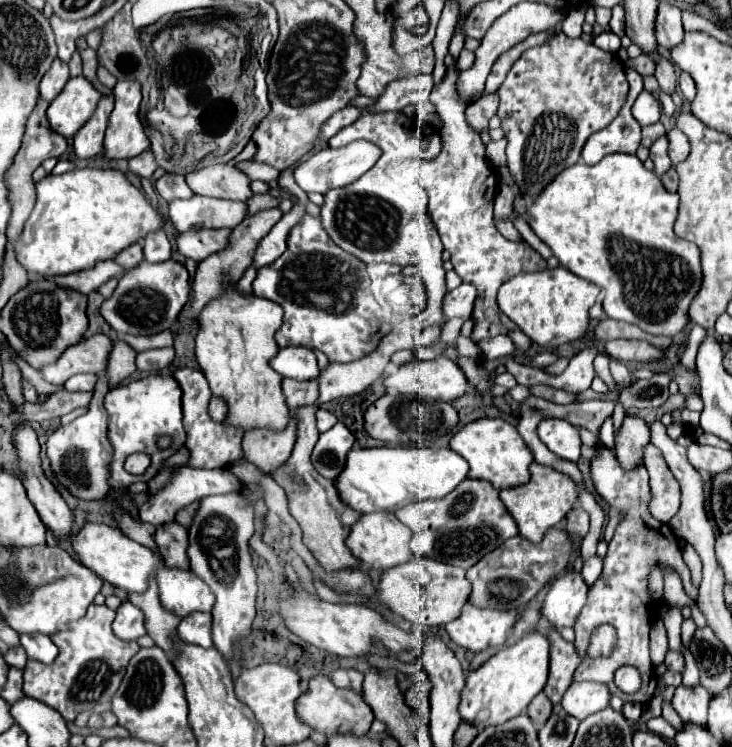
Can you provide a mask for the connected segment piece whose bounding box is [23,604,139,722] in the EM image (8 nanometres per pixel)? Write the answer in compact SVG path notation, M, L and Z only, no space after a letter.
M91 604L87 608L87 614L77 620L77 624L73 624L73 628L65 630L65 632L57 632L53 634L53 642L55 646L59 648L59 654L55 658L53 664L45 666L45 664L37 664L35 660L27 660L27 666L23 670L23 692L25 696L29 698L35 698L47 706L51 706L53 710L57 710L67 722L75 720L79 712L85 712L85 710L93 710L97 704L105 704L105 702L111 702L113 694L117 692L121 680L123 680L123 672L127 668L127 662L133 658L133 654L139 650L139 644L137 642L125 642L121 638L117 638L113 634L113 624L115 620L115 612L111 608L107 608L105 604L103 606L97 606L97 604Z

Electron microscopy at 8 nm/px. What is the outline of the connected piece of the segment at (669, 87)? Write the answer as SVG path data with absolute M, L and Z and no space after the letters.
M661 58L661 60L657 62L655 78L657 78L657 82L659 82L661 92L665 92L665 94L675 94L675 90L677 90L677 72L675 72L675 66L673 66L667 58Z

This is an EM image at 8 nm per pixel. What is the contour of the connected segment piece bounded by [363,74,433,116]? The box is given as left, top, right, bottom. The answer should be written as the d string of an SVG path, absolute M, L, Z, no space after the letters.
M409 76L403 80L393 80L387 84L385 92L375 100L373 106L363 108L365 114L379 114L387 110L401 112L407 106L417 106L429 100L433 90L433 76Z

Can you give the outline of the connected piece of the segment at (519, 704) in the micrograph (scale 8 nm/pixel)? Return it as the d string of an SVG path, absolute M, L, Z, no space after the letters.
M531 632L517 644L499 650L481 668L471 672L461 690L459 716L461 722L483 730L487 726L501 726L507 720L523 714L529 702L543 690L549 672L549 642L545 636Z

